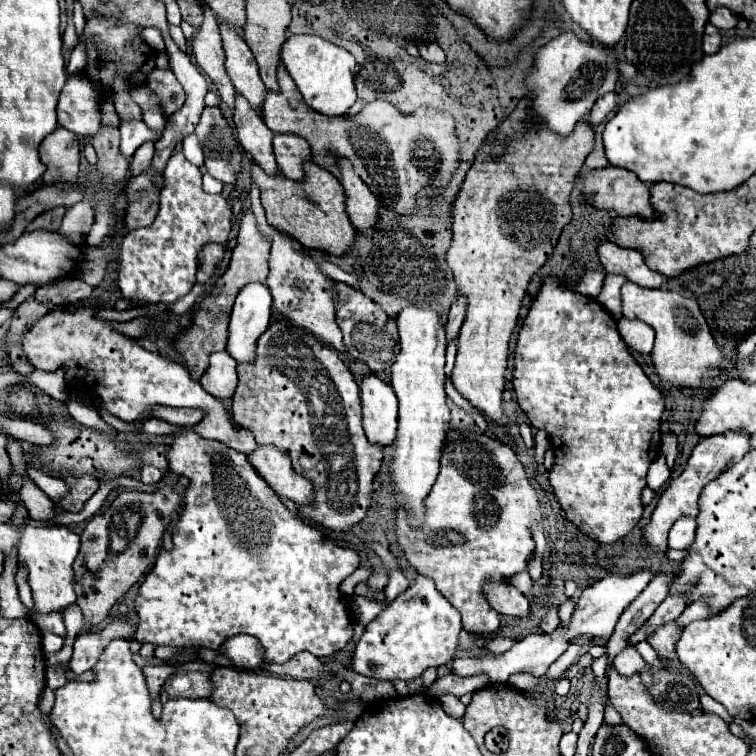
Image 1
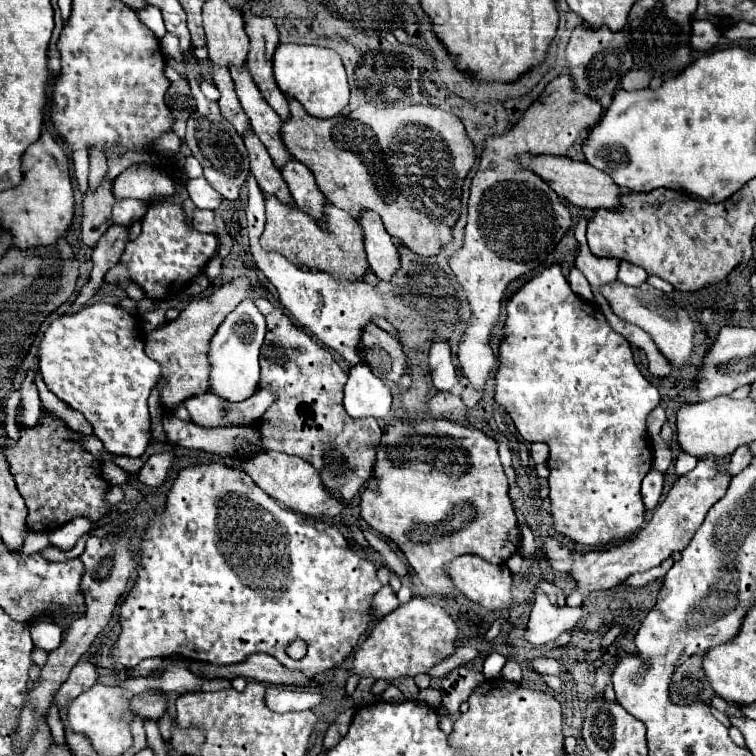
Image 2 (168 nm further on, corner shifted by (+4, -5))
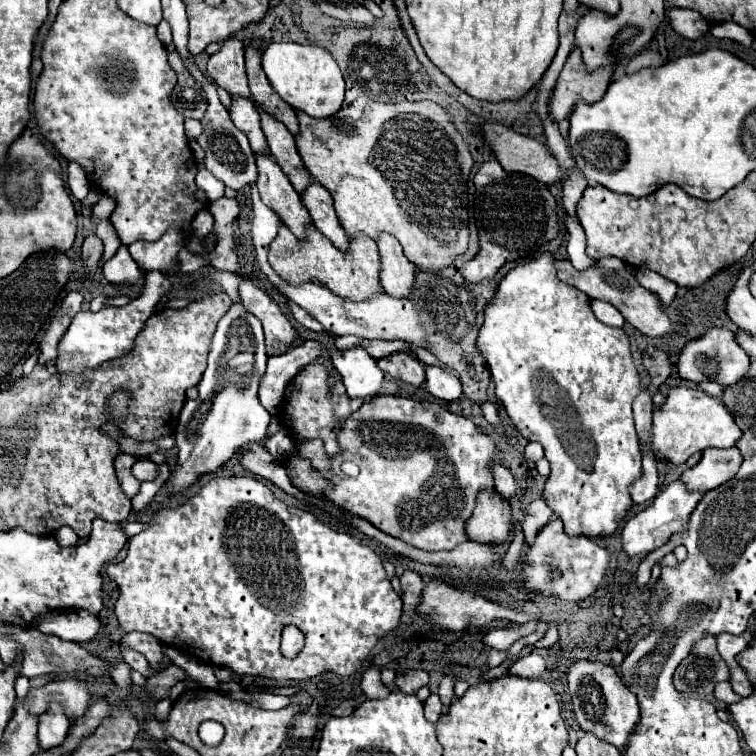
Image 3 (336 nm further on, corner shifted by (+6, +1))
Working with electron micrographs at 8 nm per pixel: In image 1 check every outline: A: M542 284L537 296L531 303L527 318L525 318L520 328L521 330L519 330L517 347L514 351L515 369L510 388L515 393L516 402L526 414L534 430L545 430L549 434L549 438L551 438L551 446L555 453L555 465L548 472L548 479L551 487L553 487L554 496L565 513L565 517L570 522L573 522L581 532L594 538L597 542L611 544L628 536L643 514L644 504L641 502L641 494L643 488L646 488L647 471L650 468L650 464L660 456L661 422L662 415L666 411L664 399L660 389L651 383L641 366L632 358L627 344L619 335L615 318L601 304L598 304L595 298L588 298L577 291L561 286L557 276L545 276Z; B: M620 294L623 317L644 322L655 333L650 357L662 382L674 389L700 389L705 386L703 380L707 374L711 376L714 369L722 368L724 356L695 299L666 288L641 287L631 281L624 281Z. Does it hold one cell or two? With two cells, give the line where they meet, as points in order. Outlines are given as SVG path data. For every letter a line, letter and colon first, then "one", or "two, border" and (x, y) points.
A: one
B: one

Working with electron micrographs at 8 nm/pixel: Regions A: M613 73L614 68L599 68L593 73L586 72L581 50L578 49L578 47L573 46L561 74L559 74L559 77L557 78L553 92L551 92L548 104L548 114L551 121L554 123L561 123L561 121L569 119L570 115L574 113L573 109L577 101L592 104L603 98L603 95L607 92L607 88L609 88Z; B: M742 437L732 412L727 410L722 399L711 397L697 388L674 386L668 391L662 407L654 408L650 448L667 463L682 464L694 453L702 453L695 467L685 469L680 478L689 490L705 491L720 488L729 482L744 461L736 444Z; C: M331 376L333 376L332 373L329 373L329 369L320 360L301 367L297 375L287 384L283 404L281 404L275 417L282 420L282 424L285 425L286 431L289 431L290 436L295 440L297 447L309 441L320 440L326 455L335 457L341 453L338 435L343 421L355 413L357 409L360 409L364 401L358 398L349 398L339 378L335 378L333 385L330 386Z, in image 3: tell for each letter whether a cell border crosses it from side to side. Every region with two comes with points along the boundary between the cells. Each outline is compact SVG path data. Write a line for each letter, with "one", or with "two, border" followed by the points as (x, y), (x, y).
A: one
B: two, border (735, 446), (733, 445), (729, 448), (708, 447), (702, 454)
C: one

